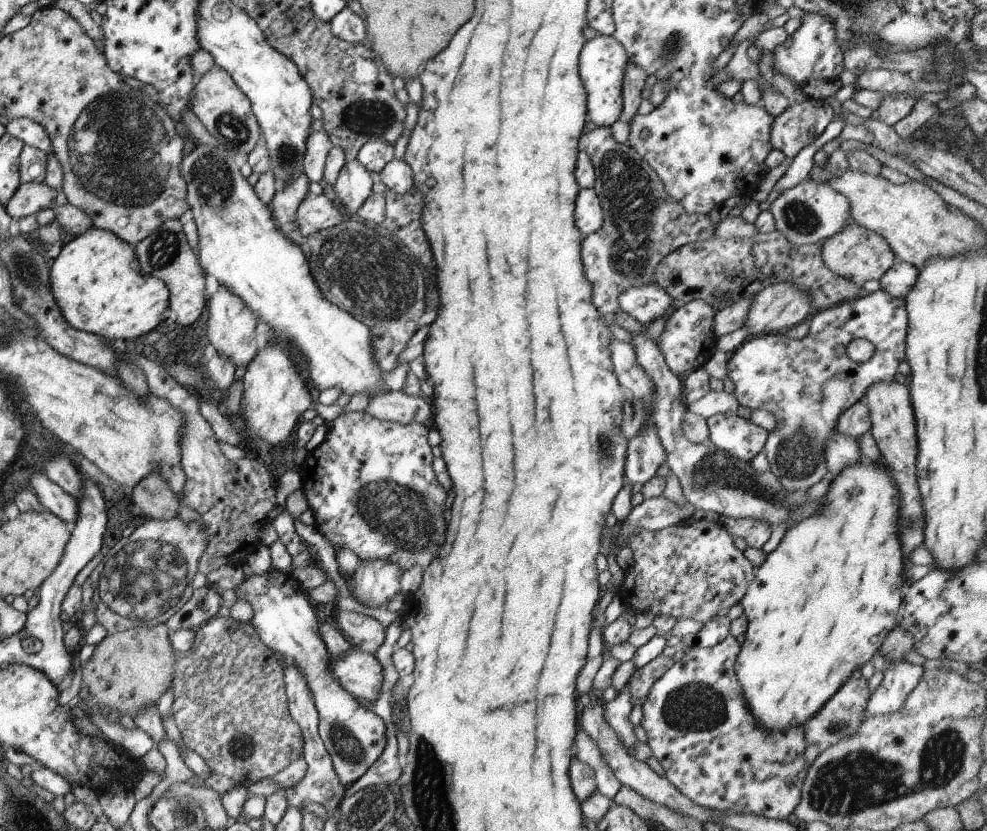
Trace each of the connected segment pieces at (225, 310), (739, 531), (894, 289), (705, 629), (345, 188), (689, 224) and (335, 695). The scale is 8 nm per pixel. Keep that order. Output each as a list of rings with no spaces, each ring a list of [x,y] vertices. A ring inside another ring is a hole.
[[[219,285],[217,290],[207,300],[207,319],[205,322],[205,340],[209,351],[225,355],[236,367],[247,366],[252,361],[260,347],[255,338],[258,314],[252,313],[233,291],[226,286]]]
[[[725,518],[723,528],[734,538],[740,536],[747,547],[760,549],[771,534],[770,524],[756,518],[734,519]]]
[[[895,260],[878,280],[880,290],[889,293],[896,299],[903,299],[913,288],[918,271],[914,266],[906,262]]]
[[[726,615],[714,616],[711,620],[704,622],[701,629],[693,634],[680,635],[681,641],[678,648],[707,648],[719,644],[729,635],[730,620]]]
[[[356,159],[346,162],[332,184],[333,192],[339,200],[343,214],[354,217],[357,209],[372,193],[371,173]]]
[[[594,127],[587,134],[584,151],[594,168],[595,178],[592,189],[600,200],[603,222],[595,232],[582,238],[580,259],[584,277],[592,286],[592,303],[598,313],[604,316],[604,320],[613,324],[614,314],[621,312],[618,296],[625,289],[655,284],[654,272],[664,256],[684,244],[713,238],[716,225],[711,222],[707,214],[689,214],[679,202],[669,197],[657,173],[630,146],[614,142],[609,128]]]
[[[270,568],[266,573],[245,577],[241,585],[234,589],[237,599],[245,599],[251,604],[253,616],[249,622],[261,639],[261,642],[278,652],[285,658],[293,662],[295,667],[304,676],[307,688],[311,693],[315,710],[318,714],[318,735],[324,744],[325,750],[329,753],[332,767],[338,776],[338,781],[344,786],[349,786],[355,782],[383,752],[386,736],[385,723],[380,716],[369,709],[361,706],[355,697],[352,697],[335,678],[330,667],[330,657],[324,648],[321,640],[317,620],[313,614],[313,604],[309,602],[307,594],[302,586],[292,575]]]

